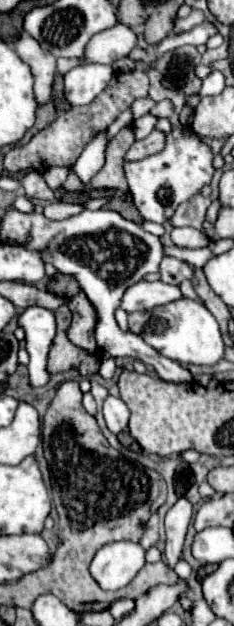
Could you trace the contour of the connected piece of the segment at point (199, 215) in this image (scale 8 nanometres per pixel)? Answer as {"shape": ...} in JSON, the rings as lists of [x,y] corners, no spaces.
{"shape":[[[218,172],[214,176],[210,188],[212,188],[212,194],[208,198],[198,194],[198,196],[194,196],[194,200],[188,200],[186,204],[180,204],[176,208],[176,212],[174,212],[174,216],[172,216],[172,226],[192,226],[192,228],[202,230],[206,210],[208,210],[208,206],[212,204],[212,200],[218,194]]]}

